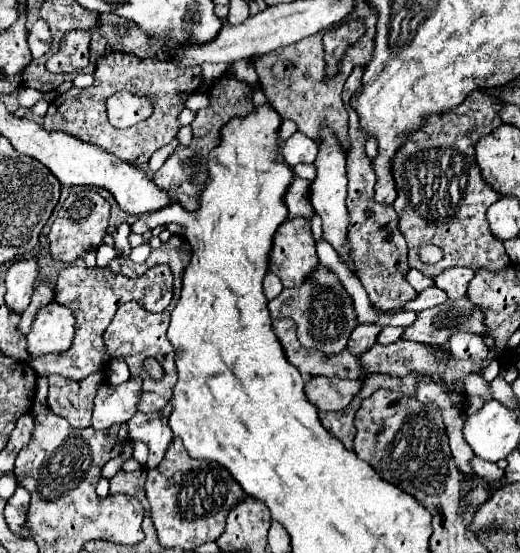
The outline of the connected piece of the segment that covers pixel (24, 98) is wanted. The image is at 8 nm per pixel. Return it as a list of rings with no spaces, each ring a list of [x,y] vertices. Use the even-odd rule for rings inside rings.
[[[22,86],[20,90],[18,90],[18,104],[20,106],[24,106],[24,108],[32,108],[38,100],[52,100],[54,98],[54,92],[50,92],[50,94],[42,94],[42,92],[38,92],[38,90],[32,90],[32,88],[26,88],[26,86]]]

